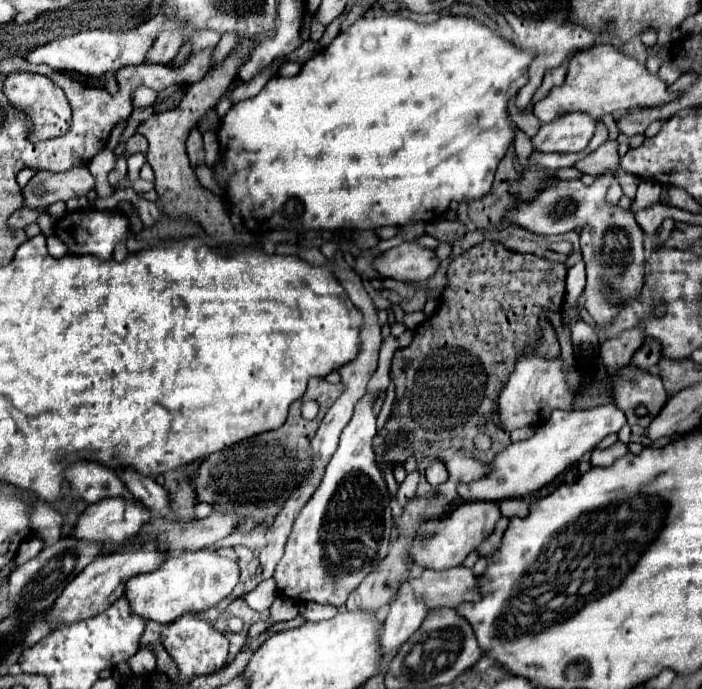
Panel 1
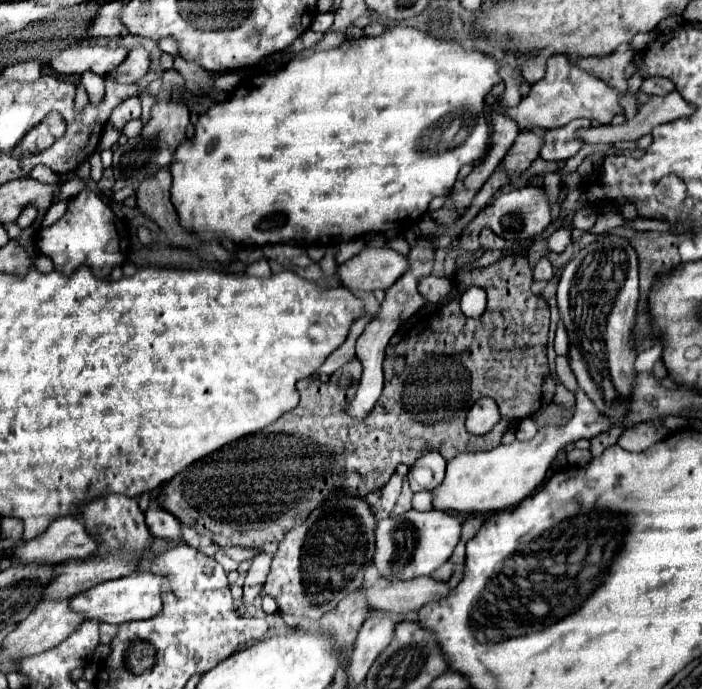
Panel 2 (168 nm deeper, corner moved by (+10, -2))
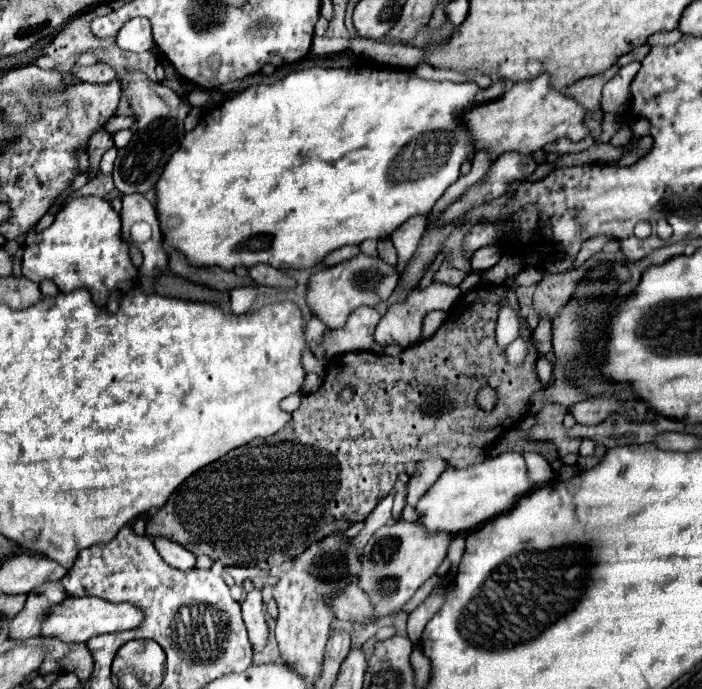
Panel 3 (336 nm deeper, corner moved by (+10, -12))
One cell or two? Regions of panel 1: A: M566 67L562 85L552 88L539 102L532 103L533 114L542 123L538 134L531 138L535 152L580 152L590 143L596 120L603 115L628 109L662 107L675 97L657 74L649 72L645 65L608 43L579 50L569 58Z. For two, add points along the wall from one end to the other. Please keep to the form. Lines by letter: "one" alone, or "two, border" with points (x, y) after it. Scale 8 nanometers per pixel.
A: two, border (595, 120), (587, 113), (575, 111), (560, 114), (542, 124)

